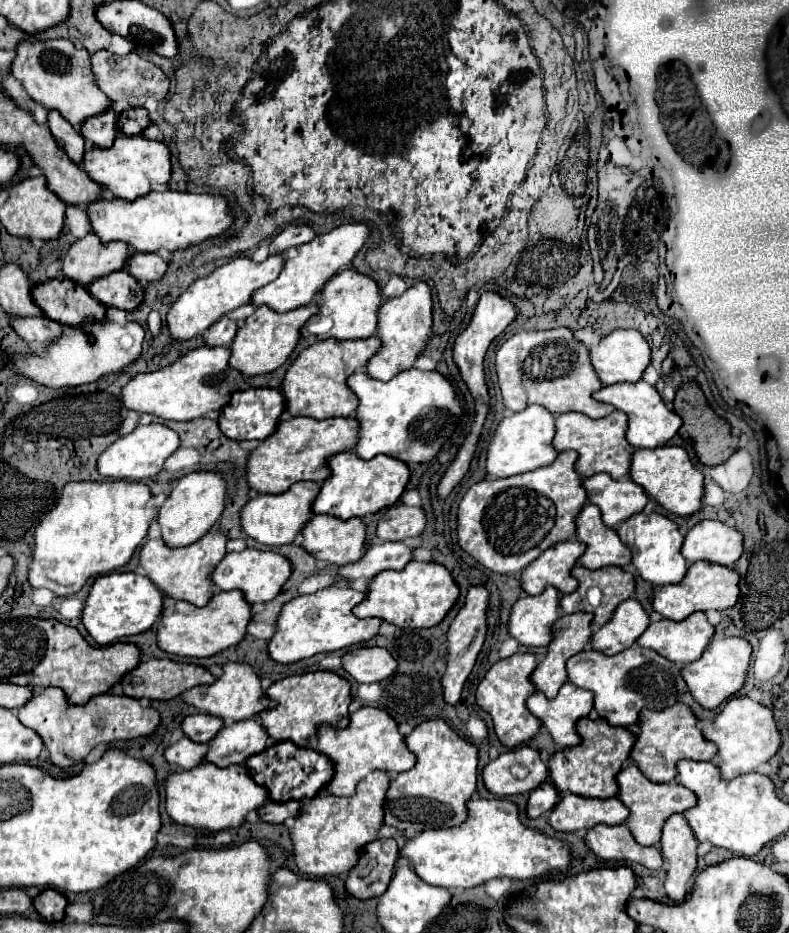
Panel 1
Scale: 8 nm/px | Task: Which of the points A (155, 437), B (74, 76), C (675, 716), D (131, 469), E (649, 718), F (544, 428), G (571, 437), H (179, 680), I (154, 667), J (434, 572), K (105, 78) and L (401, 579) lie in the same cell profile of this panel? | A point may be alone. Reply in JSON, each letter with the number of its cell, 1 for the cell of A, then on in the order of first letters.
{"A":1,"B":2,"C":3,"D":1,"E":3,"F":4,"G":5,"H":6,"I":6,"J":7,"K":8,"L":7}

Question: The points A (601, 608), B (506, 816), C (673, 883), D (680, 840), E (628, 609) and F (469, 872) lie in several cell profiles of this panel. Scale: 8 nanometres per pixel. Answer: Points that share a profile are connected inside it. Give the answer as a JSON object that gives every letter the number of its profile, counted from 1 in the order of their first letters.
{"A":1,"B":2,"C":3,"D":3,"E":4,"F":2}

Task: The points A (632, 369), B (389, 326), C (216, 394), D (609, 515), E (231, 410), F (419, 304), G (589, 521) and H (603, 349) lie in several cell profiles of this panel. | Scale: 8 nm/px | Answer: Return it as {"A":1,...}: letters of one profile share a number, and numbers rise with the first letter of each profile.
{"A":1,"B":2,"C":3,"D":4,"E":5,"F":2,"G":6,"H":1}

